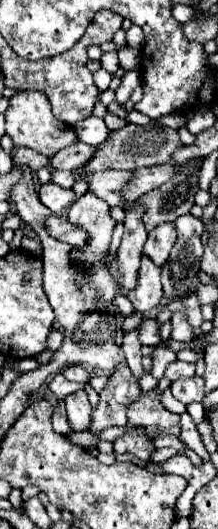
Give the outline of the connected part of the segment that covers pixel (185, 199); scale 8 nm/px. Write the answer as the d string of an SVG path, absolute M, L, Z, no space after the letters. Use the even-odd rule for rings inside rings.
M190 159L184 163L176 165L176 175L162 187L156 187L142 195L138 203L146 205L146 215L144 215L144 225L148 231L158 227L160 223L174 221L178 215L190 213L194 205L194 195L200 189L198 179L200 171L196 167L200 159Z

